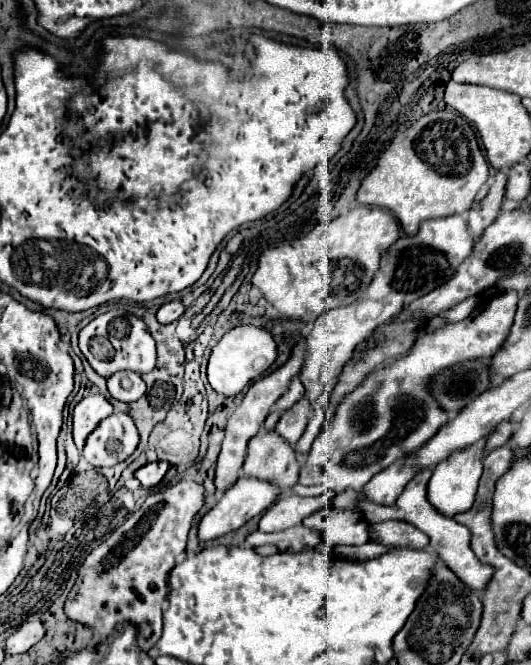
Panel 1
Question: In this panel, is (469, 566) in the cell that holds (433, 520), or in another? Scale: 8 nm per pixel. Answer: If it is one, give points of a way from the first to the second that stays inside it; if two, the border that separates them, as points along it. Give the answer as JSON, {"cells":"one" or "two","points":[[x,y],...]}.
{"cells":"one","points":[[472,563]]}

